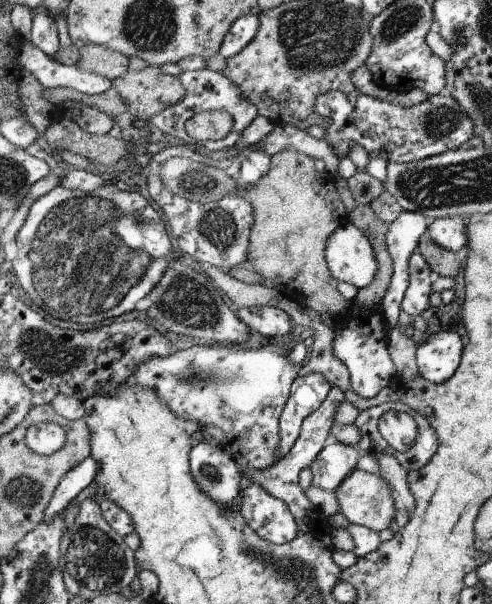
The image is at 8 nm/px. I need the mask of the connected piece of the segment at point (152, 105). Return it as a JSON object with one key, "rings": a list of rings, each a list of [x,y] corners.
{"rings":[[[149,65],[141,70],[127,70],[124,74],[112,80],[112,86],[119,97],[126,103],[126,109],[137,119],[149,121],[168,107],[181,102],[186,94],[186,87],[177,76],[164,73],[160,66]]]}

